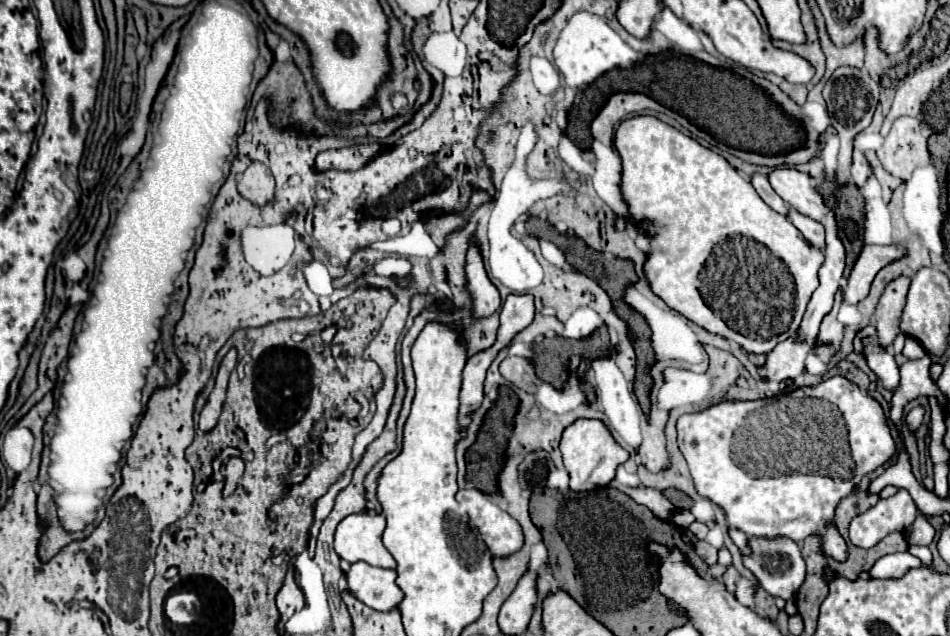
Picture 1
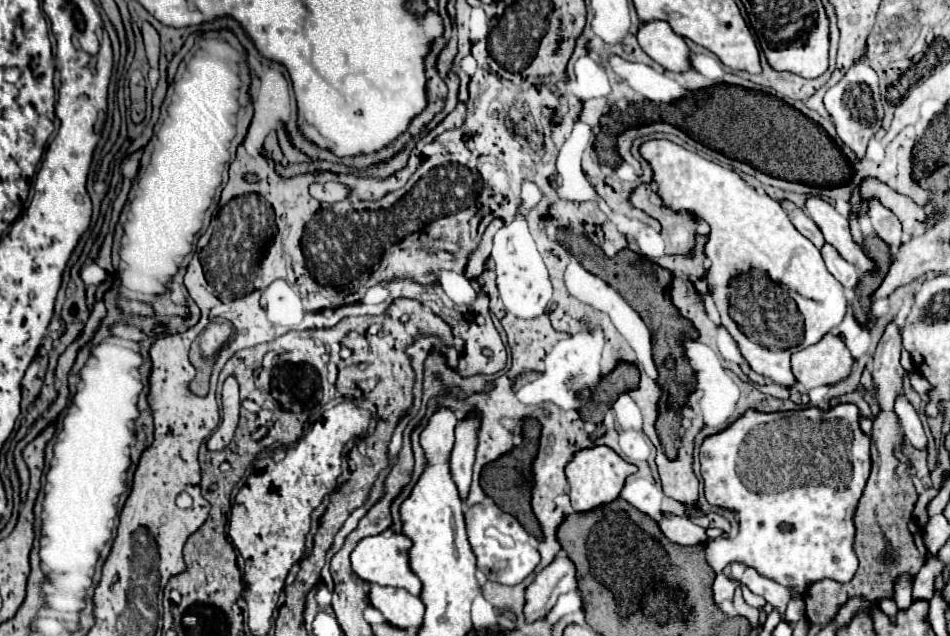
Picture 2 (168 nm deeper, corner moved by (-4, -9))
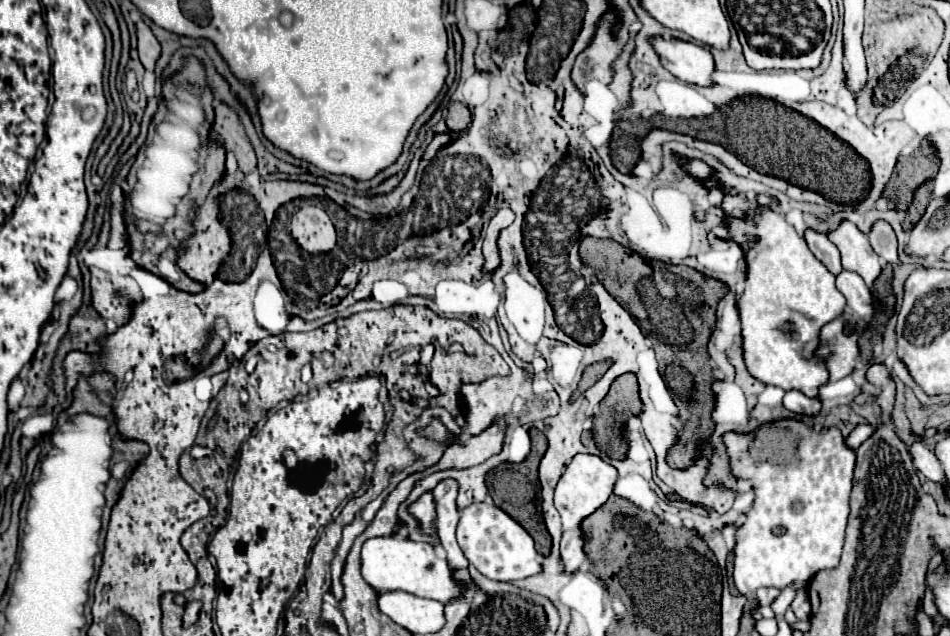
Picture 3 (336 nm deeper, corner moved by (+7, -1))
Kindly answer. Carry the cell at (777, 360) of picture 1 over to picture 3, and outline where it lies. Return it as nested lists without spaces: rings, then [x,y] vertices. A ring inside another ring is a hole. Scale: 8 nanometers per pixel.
[[[843,313],[837,319],[821,327],[819,347],[815,357],[819,357],[827,371],[829,381],[839,381],[855,369],[857,361],[857,339],[867,329],[867,323],[859,315]]]

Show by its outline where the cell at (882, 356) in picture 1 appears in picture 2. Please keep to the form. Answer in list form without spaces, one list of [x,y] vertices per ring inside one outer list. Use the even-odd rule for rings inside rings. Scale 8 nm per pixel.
[[[900,395],[896,399],[896,405],[894,405],[898,417],[900,417],[900,425],[904,429],[904,437],[910,445],[914,445],[916,449],[920,451],[926,451],[928,447],[928,439],[924,435],[924,429],[922,429],[922,423],[920,423],[920,417],[916,415],[914,407],[908,403],[906,395]]]

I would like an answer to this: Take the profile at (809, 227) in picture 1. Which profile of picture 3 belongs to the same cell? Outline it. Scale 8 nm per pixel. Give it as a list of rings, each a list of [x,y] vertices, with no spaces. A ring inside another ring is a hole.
[[[843,269],[835,277],[835,285],[845,295],[851,311],[857,313],[859,317],[863,317],[865,321],[871,321],[871,317],[873,317],[873,297],[871,297],[871,291],[865,285],[865,281],[857,273]]]

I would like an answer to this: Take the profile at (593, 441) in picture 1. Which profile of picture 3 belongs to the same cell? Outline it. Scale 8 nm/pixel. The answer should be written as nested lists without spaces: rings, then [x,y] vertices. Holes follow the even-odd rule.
[[[577,453],[567,465],[565,473],[561,475],[555,489],[555,507],[563,519],[563,539],[559,551],[565,573],[573,573],[583,565],[585,553],[583,553],[583,535],[579,523],[609,499],[615,481],[617,481],[617,469],[611,463],[605,463],[599,455],[589,455],[589,453]]]

